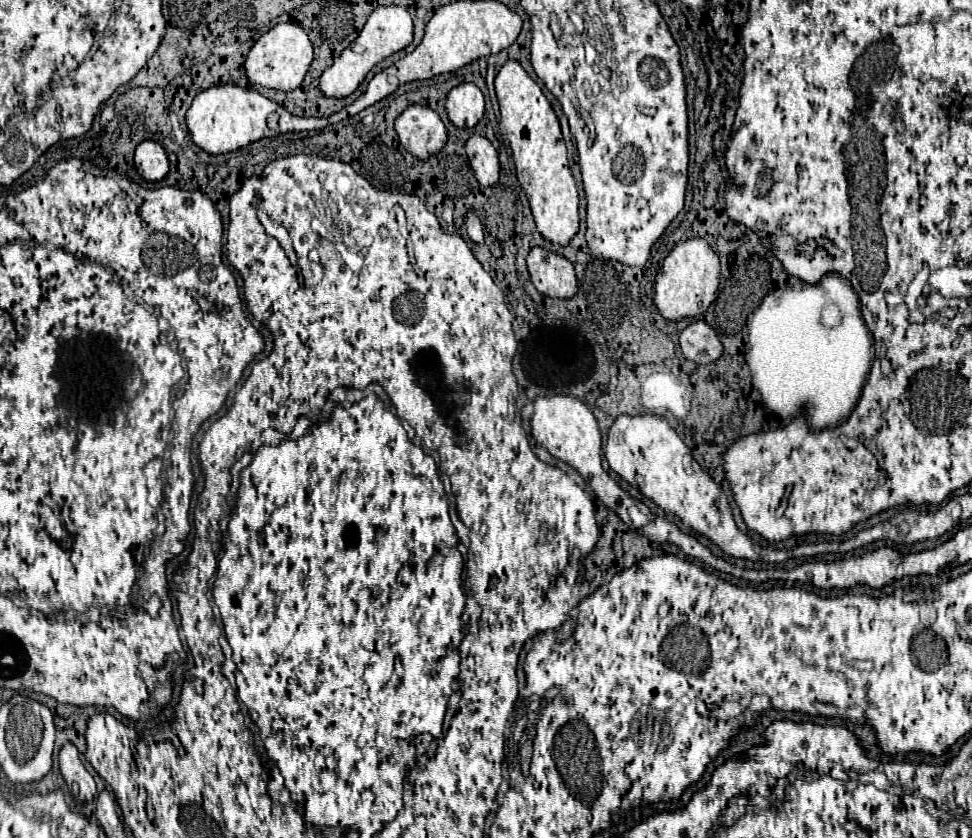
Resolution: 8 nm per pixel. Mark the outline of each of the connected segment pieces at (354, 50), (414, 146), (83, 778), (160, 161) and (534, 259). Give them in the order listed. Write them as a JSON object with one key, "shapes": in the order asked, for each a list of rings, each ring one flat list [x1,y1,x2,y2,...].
{"shapes":[[[381,6,371,12,367,18,363,30,359,32,357,40,351,42,337,58,335,62,321,74,319,78,319,90,329,98,345,98,351,92,357,90,357,86,363,82,367,72,381,62,383,58,391,56,393,52,399,52,407,48,413,40,413,20,409,12,403,6]],[[411,104,395,120,399,142,417,158,437,154,447,142,447,130,439,114,427,106]],[[71,742,59,750,59,770,77,802,91,802,95,798,95,780,85,770,83,762,79,760,79,752]],[[143,140,135,148,135,168,147,182,159,182,169,172,169,160,165,150,155,140]],[[539,246,531,248,527,256,527,268,533,286,551,298,571,298,577,292,577,278,573,264,561,254,547,252]]]}

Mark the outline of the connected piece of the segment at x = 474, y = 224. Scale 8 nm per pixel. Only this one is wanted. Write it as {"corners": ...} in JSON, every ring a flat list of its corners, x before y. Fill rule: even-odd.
{"corners":[[469,212,469,214,467,214,467,222,465,222,465,226,467,226,467,234,469,234,469,238,471,238,473,242,481,244,481,242,483,242,483,226,481,226,479,218,475,216,475,212]]}

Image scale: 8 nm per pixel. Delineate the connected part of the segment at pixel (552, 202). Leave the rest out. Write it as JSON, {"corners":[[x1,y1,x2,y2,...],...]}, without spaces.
{"corners":[[517,60,503,64,495,78,495,92,501,112,501,128,511,144,517,180,529,200,537,230,549,242,565,246,579,230,579,196,569,170,559,120,539,84,521,68]]}

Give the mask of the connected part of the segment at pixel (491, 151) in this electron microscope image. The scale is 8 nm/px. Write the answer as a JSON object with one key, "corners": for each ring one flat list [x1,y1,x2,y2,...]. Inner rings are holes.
{"corners":[[473,134,465,144,471,170,479,184,493,186,499,178,499,156,493,144,479,134]]}

